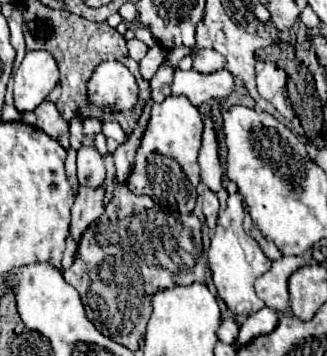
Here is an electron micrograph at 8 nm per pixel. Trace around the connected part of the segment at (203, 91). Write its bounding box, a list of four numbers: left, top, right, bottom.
[172,69,234,107]

